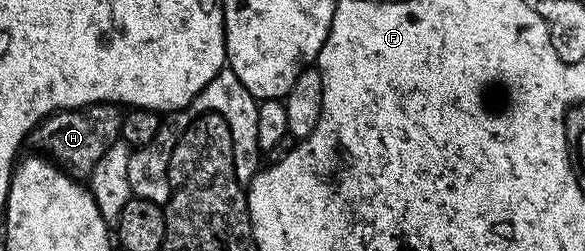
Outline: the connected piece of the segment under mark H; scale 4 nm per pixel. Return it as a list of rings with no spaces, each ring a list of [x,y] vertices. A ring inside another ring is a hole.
[[[88,105],[85,109],[63,109],[59,113],[46,117],[40,126],[41,145],[58,169],[74,179],[88,179],[91,171],[95,171],[95,163],[99,163],[99,159],[103,159],[103,155],[107,155],[114,141],[118,140],[121,115],[122,110],[116,105]]]

